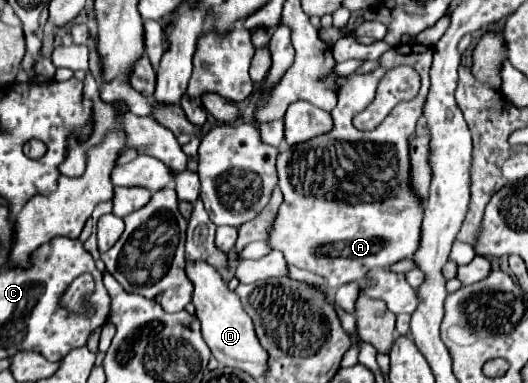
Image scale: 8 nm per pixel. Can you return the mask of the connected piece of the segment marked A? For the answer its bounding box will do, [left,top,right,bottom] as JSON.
[268,42,432,288]

